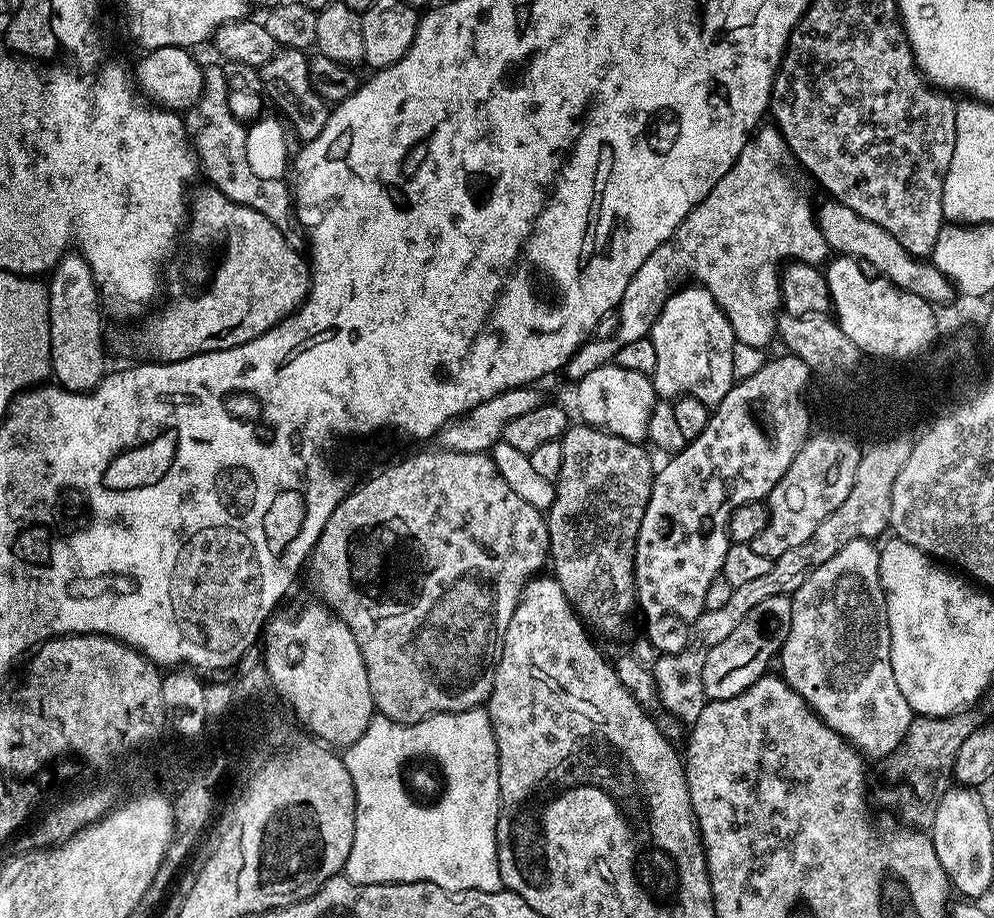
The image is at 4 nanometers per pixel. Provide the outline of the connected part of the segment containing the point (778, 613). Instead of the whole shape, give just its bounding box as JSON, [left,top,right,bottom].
[702,596,792,700]

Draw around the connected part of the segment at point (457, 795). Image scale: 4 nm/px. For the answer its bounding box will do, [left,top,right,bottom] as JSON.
[342,707,502,892]

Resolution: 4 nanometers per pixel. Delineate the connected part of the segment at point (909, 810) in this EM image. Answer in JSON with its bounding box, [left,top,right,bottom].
[892,712,978,829]

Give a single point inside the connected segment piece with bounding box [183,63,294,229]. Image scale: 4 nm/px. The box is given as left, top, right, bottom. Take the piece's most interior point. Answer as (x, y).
(252, 174)

